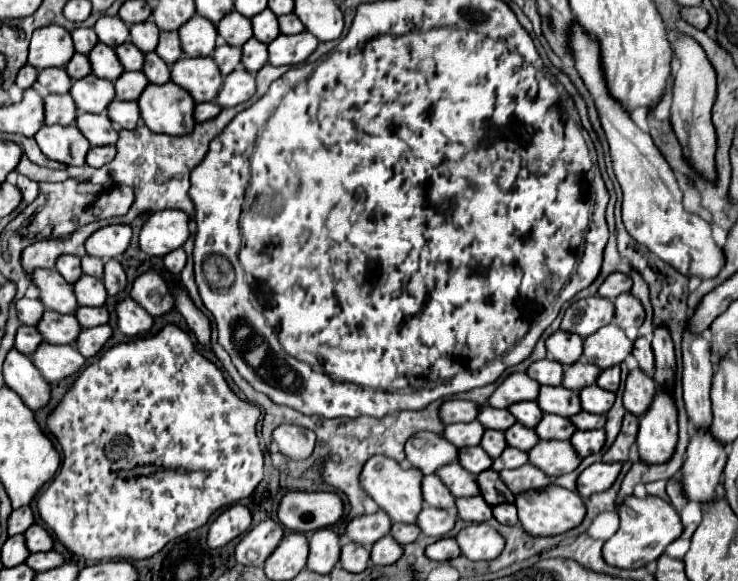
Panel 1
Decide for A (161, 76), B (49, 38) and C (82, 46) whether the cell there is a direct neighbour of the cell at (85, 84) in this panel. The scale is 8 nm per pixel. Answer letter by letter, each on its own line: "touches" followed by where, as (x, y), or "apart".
A: apart
B: apart
C: apart

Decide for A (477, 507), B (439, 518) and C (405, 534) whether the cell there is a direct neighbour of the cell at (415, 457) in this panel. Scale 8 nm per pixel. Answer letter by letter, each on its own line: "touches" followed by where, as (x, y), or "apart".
A: apart
B: apart
C: apart

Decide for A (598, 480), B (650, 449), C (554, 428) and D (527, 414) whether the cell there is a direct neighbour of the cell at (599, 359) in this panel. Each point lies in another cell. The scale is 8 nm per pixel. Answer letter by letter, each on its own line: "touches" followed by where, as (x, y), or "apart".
A: apart
B: apart
C: apart
D: apart

